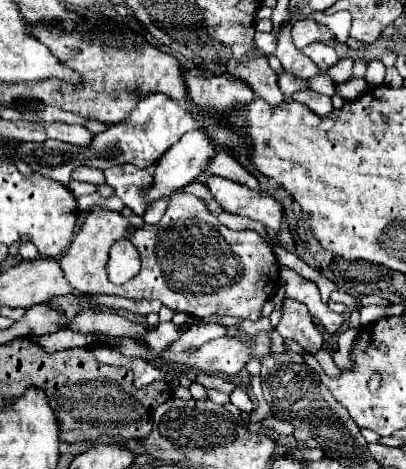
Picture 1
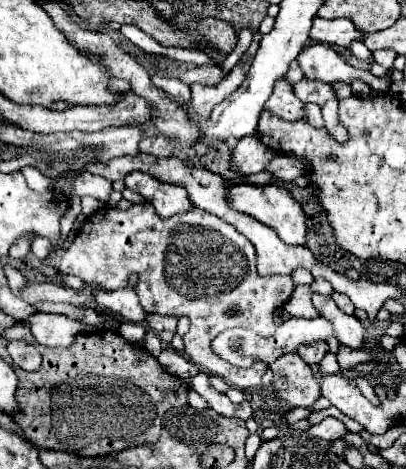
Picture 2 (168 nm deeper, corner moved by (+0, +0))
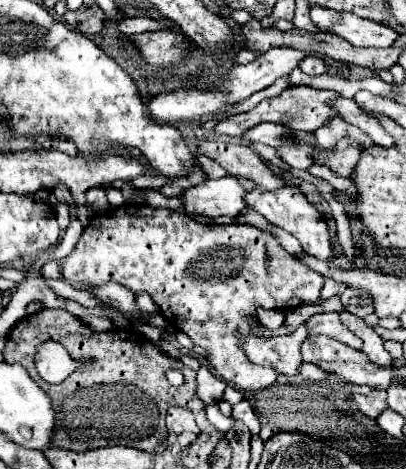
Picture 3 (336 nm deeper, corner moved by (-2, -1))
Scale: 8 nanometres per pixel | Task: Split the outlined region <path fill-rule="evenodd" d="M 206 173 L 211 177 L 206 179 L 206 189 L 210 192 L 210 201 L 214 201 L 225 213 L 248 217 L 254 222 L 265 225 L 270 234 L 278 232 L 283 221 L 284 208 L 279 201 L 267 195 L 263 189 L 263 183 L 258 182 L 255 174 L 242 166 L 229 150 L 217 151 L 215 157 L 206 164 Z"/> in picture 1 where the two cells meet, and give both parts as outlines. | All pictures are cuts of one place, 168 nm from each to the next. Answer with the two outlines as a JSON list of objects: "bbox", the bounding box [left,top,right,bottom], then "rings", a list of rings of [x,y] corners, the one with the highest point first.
[{"bbox":[204,150,263,192],"rings":[[[229,150],[217,151],[215,157],[212,157],[209,164],[206,164],[204,171],[210,173],[211,176],[224,177],[239,185],[246,185],[256,192],[263,189],[263,183],[258,182],[255,174],[246,170]]]},{"bbox":[203,176,284,234],"rings":[[[217,176],[208,177],[203,184],[210,192],[210,201],[217,203],[225,213],[259,222],[265,225],[270,234],[281,228],[284,208],[279,201],[267,195],[264,189],[256,192],[246,185]]]}]

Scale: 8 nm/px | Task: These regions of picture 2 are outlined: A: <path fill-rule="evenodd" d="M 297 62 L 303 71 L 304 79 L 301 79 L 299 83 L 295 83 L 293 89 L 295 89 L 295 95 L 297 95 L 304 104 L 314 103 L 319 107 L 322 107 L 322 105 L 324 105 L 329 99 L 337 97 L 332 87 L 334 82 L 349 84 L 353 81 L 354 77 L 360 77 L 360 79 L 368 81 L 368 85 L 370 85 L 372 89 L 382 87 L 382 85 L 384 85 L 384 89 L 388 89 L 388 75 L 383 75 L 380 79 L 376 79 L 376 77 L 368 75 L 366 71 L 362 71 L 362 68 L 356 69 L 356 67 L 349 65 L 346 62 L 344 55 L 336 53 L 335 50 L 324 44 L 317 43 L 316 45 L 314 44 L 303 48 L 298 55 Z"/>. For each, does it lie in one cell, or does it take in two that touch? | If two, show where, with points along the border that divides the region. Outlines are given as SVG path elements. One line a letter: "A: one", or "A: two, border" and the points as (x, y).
A: two, border (304, 78), (318, 81), (331, 84)

